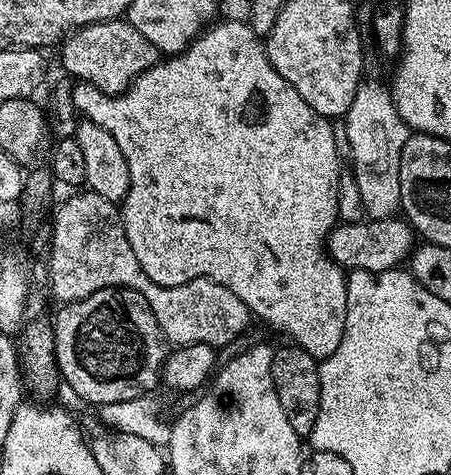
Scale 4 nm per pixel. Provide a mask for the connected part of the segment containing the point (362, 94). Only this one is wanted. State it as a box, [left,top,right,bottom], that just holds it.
[343,77,411,220]

